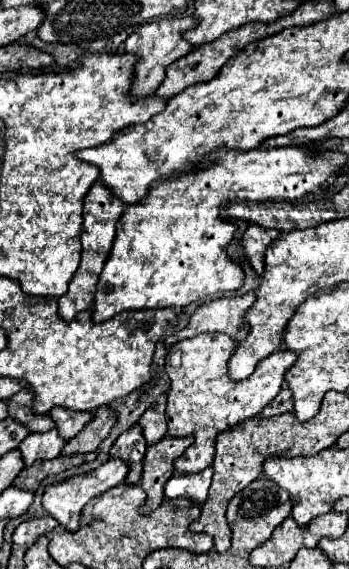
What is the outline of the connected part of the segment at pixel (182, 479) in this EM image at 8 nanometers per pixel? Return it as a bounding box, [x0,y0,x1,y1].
[163,466,211,504]

